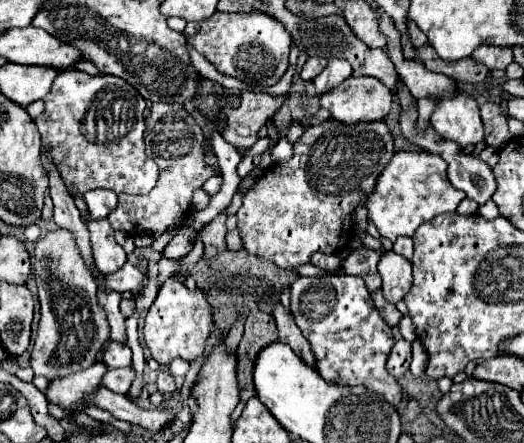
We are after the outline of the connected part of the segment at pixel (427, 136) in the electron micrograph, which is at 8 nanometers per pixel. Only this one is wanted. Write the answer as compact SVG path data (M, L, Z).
M399 85L397 97L399 97L399 103L403 105L403 113L401 113L401 131L403 131L403 135L405 135L411 143L423 147L425 151L439 153L439 155L449 163L449 181L451 181L451 185L457 187L457 189L461 189L461 191L465 191L467 199L471 199L471 201L475 201L475 203L479 203L479 205L483 205L485 201L489 201L491 195L493 195L495 189L497 189L495 177L493 177L493 173L491 173L491 167L489 167L487 163L483 163L481 159L477 159L477 157L463 155L461 149L459 149L455 143L437 139L437 135L433 135L433 127L429 127L429 129L425 129L425 131L417 131L417 129L415 129L415 121L417 121L415 99L409 95L409 89L407 89L405 85Z

